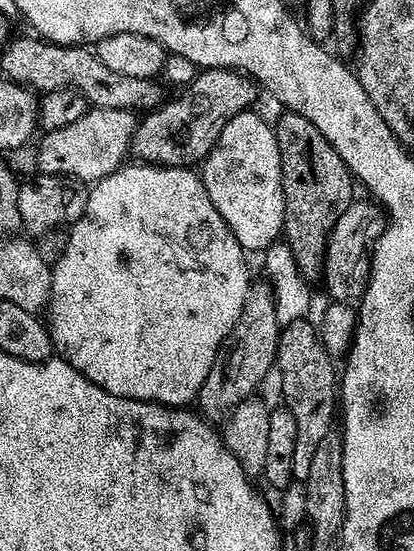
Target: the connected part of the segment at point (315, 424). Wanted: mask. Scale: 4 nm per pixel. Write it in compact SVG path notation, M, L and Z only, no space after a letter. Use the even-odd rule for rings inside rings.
M304 318L286 325L279 333L275 362L279 384L283 387L282 403L297 421L297 447L293 449L293 474L302 482L309 474L309 466L321 442L332 435L331 423L337 420L337 368L336 361L322 344L316 325Z

